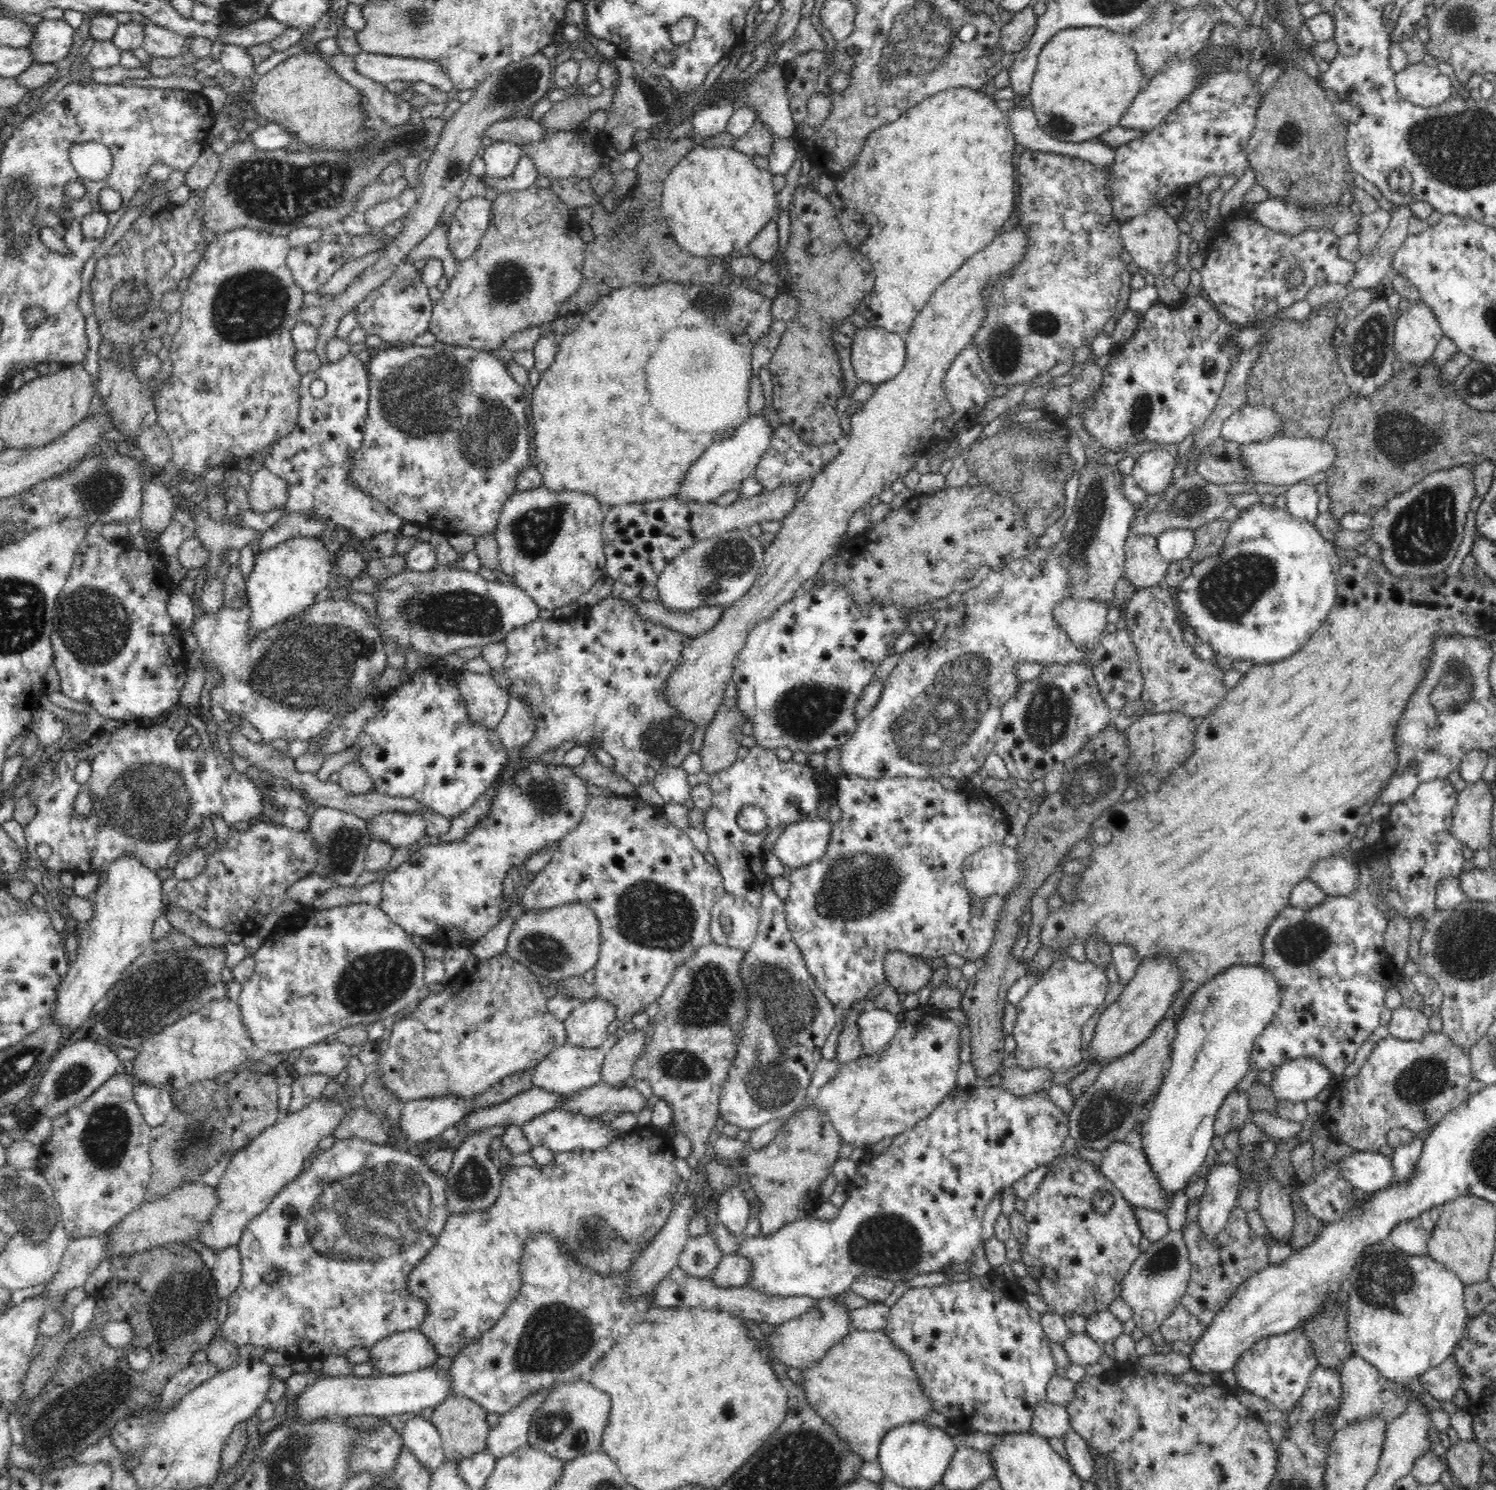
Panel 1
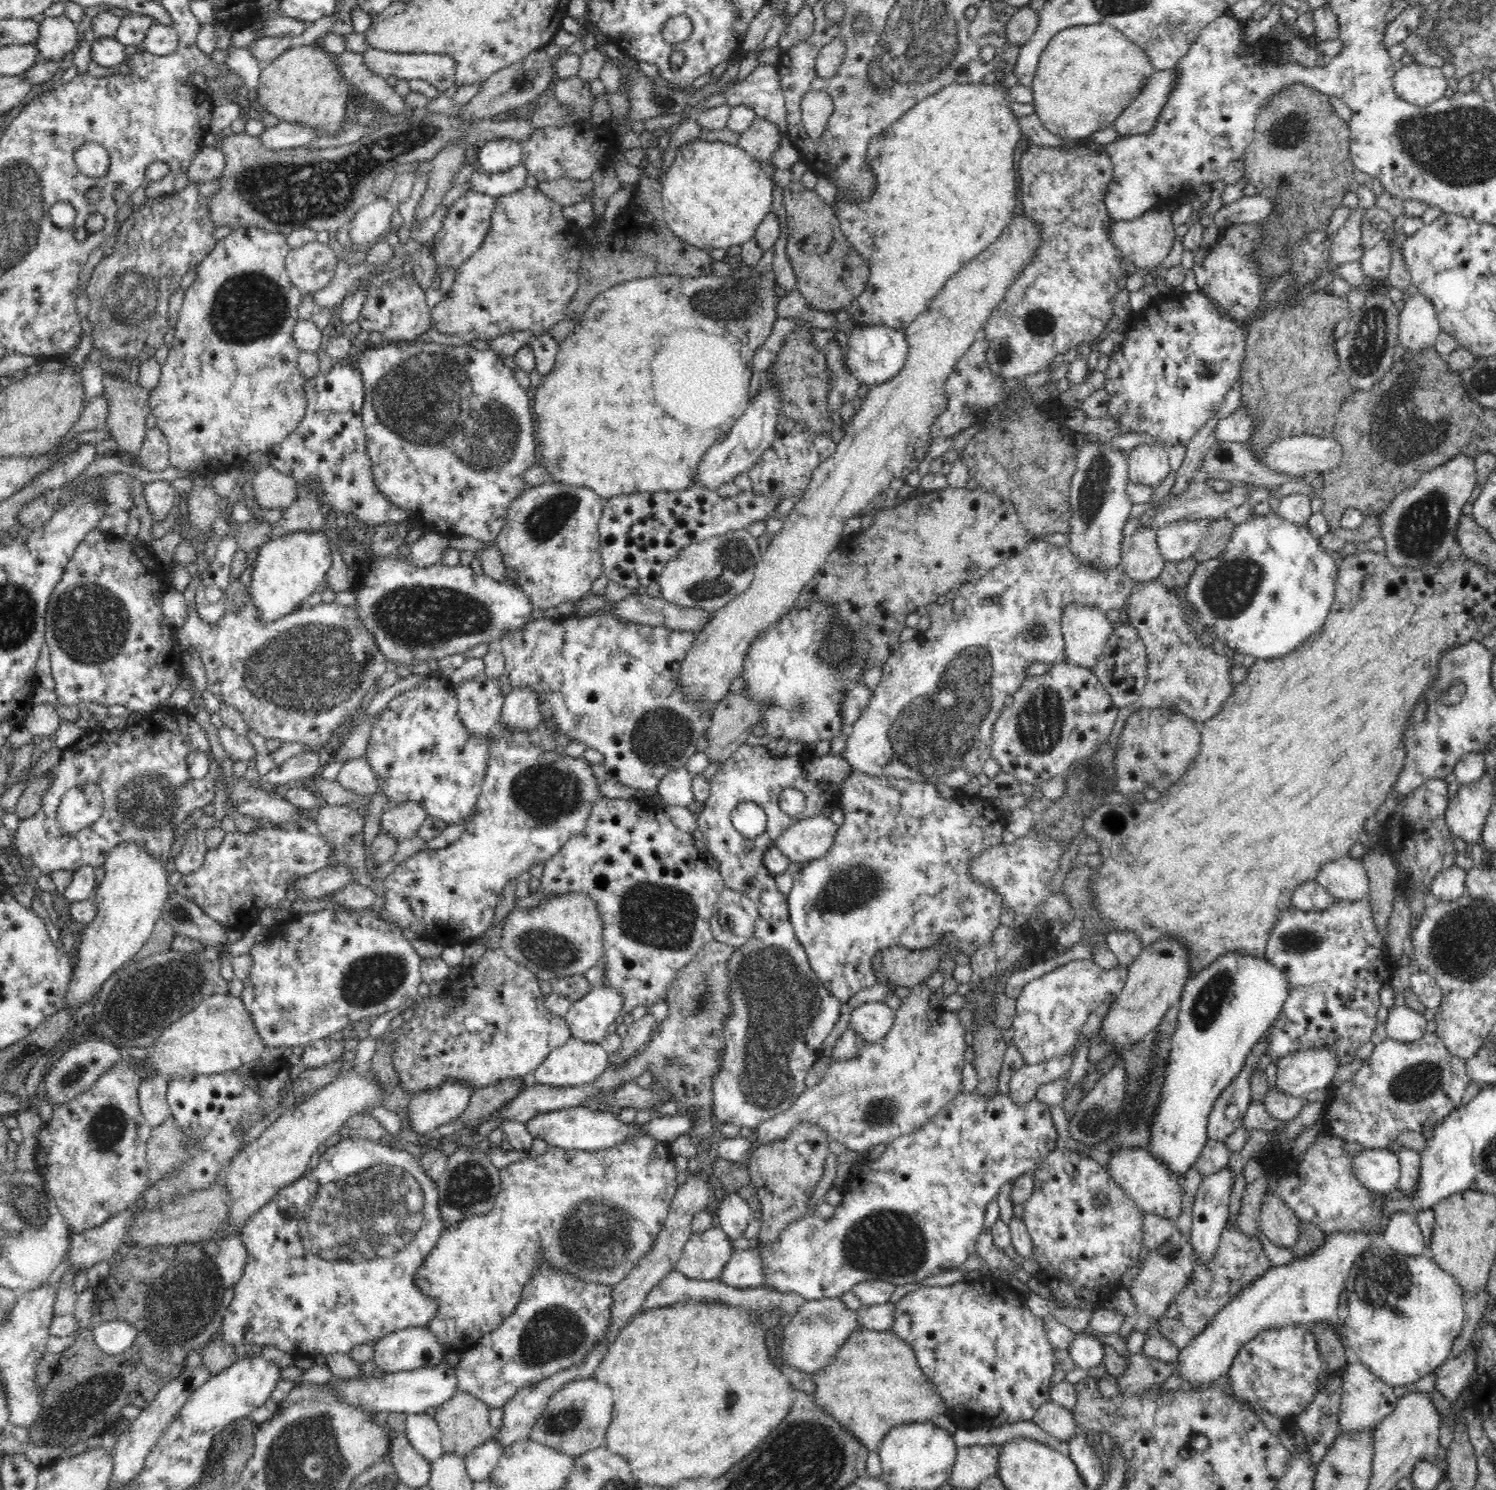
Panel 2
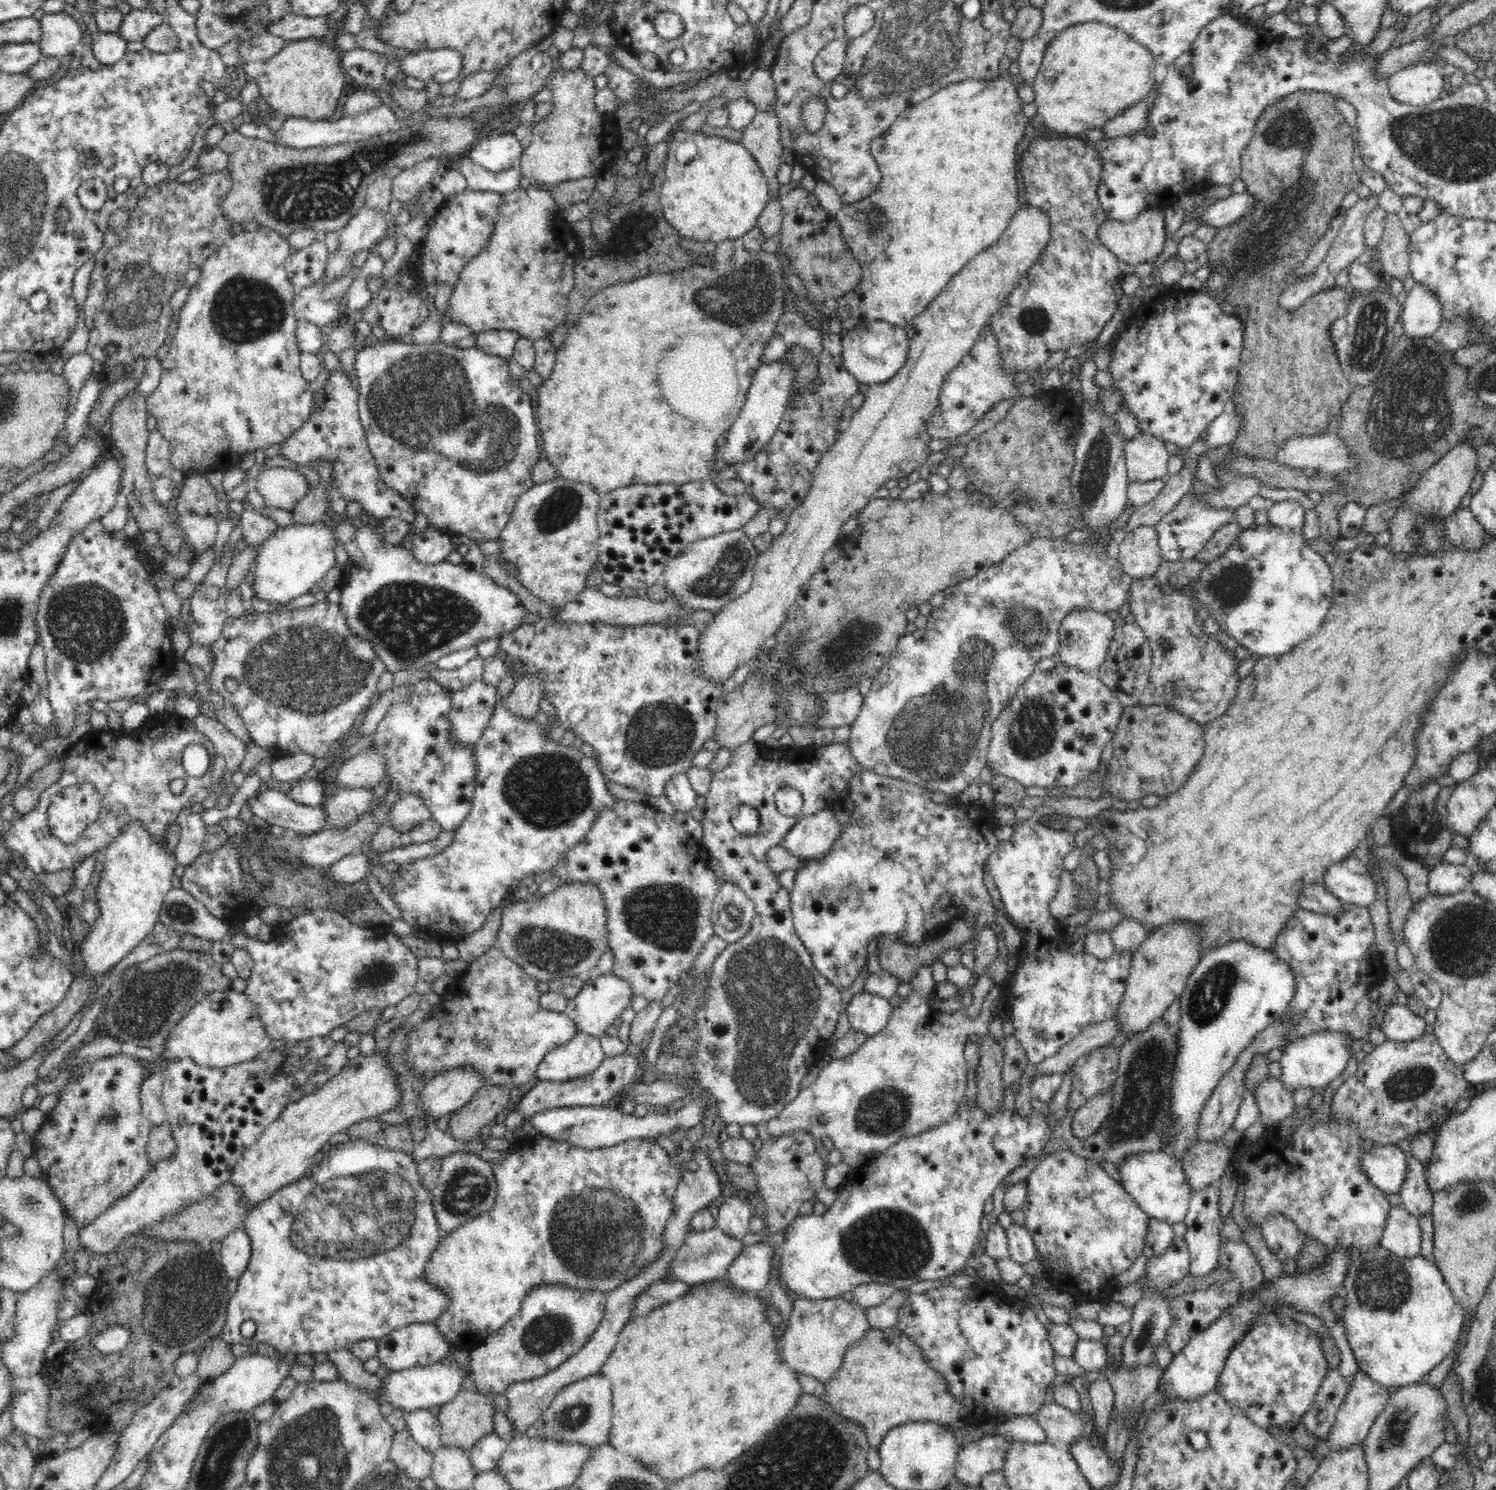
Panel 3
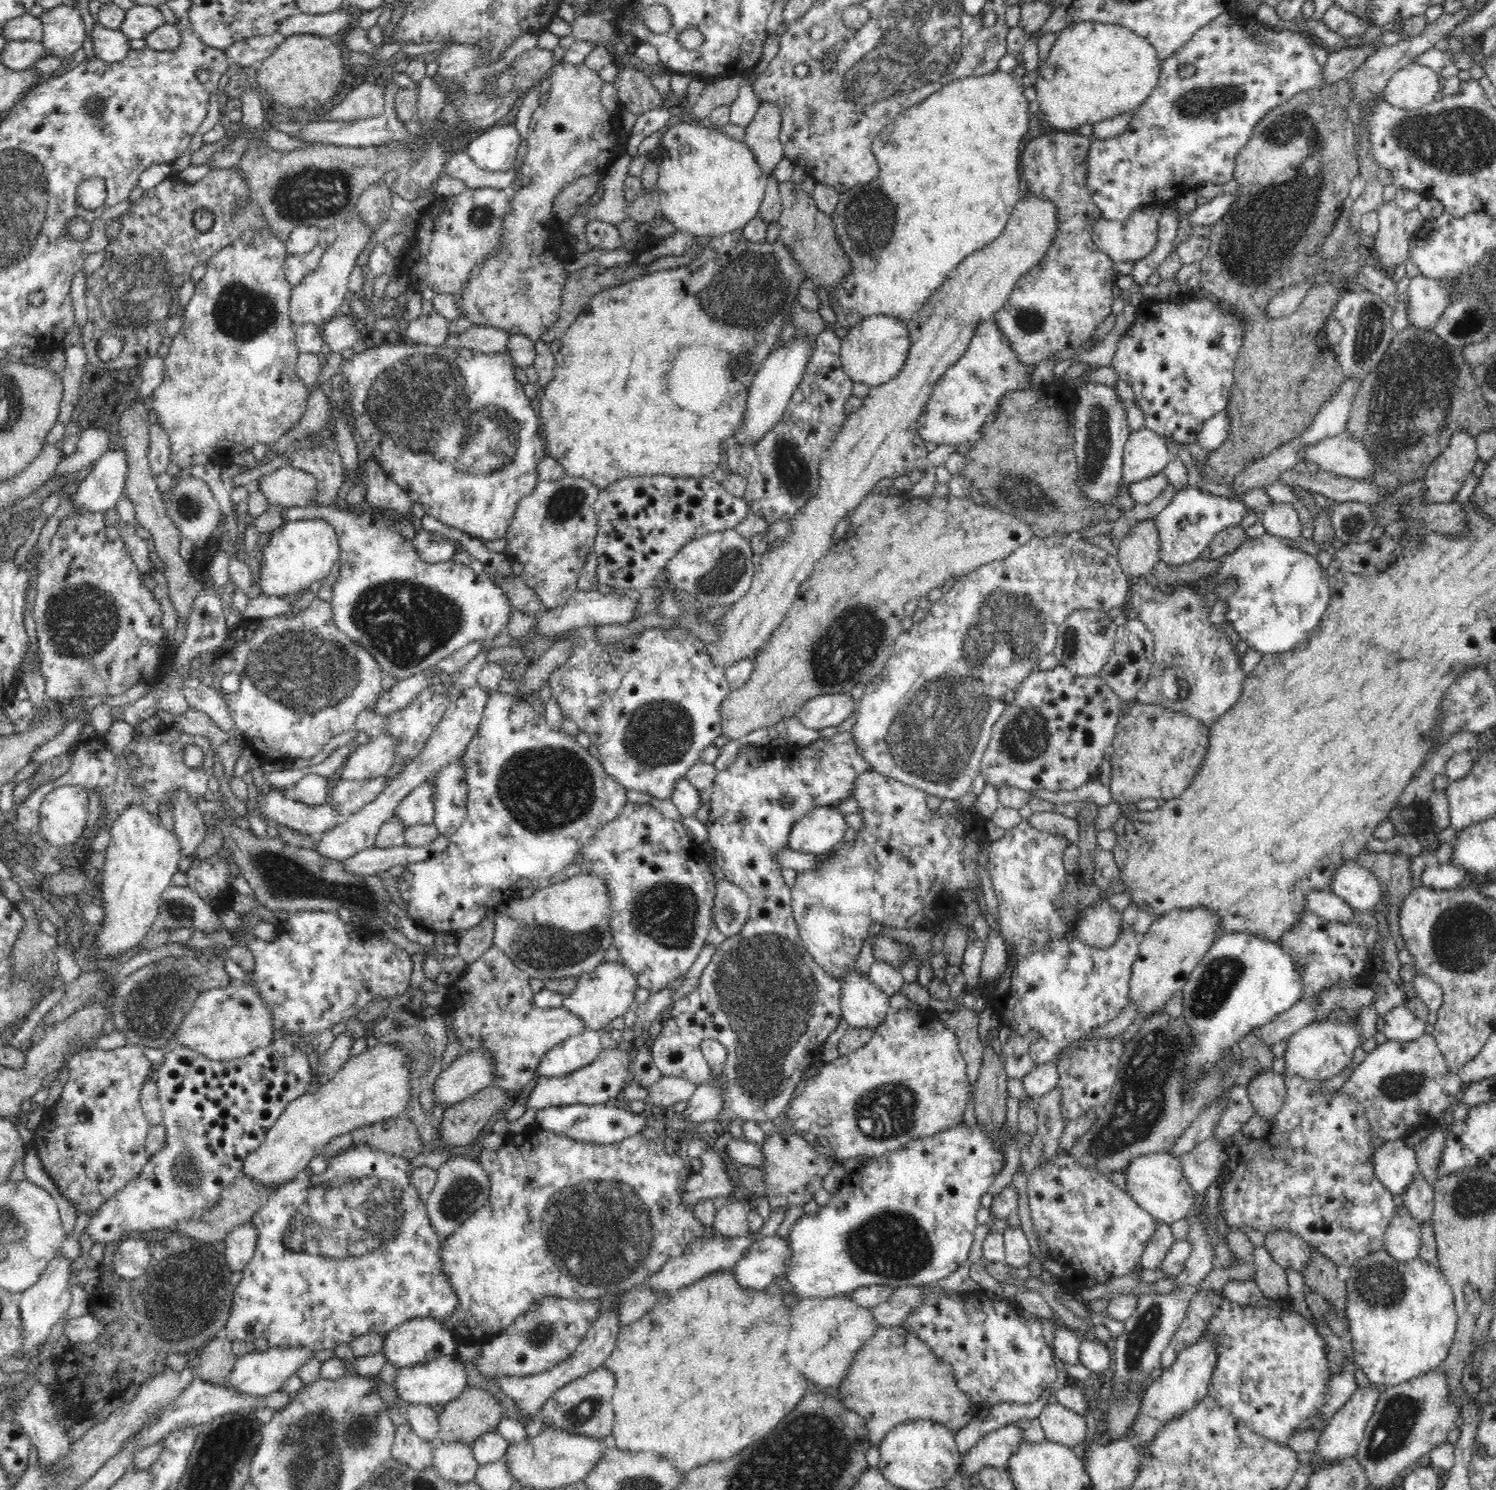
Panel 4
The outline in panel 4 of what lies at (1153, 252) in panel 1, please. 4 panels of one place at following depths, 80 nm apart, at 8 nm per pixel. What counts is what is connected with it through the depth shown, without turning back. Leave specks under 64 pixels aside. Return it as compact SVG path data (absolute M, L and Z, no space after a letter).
M1157 206L1137 208L1126 220L1108 220L1100 217L1092 227L1091 240L1098 250L1105 252L1113 262L1128 262L1143 259L1155 247L1158 240L1158 223L1163 209Z

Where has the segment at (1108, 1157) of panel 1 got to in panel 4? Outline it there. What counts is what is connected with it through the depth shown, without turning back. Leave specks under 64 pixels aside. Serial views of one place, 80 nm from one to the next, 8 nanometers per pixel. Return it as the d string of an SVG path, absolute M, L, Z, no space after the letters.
M1167 1150L1139 1156L1136 1160L1132 1160L1126 1168L1125 1178L1128 1194L1156 1221L1171 1225L1177 1220L1187 1218L1192 1211L1196 1196L1194 1189L1183 1173L1179 1157Z

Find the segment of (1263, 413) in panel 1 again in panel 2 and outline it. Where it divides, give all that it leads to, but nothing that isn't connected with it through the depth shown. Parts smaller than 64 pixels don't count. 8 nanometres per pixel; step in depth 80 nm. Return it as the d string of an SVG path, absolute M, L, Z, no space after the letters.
M1241 407L1233 414L1218 420L1215 437L1220 442L1245 443L1254 432L1256 432L1256 425L1252 413L1248 413L1245 407Z

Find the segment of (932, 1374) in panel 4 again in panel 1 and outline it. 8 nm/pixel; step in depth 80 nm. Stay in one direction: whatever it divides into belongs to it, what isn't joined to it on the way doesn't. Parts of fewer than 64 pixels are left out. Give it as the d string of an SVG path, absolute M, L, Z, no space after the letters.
M852 1330L839 1344L824 1354L824 1358L813 1368L802 1371L802 1389L806 1390L806 1399L816 1408L816 1412L828 1420L836 1429L838 1437L849 1443L851 1450L862 1457L862 1461L875 1461L879 1458L879 1447L886 1433L906 1423L923 1421L932 1410L932 1403L920 1387L919 1377L912 1367L912 1361L906 1351L896 1344L884 1331Z

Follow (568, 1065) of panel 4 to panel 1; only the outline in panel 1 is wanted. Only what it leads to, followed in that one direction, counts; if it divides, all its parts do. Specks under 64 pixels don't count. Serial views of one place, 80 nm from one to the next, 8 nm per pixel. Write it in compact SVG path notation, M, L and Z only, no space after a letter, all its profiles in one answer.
M568 1042L556 1047L551 1053L548 1053L544 1060L540 1061L540 1064L535 1066L533 1084L548 1092L560 1093L564 1096L582 1089L592 1088L592 1085L601 1081L605 1051L602 1047L584 1048Z

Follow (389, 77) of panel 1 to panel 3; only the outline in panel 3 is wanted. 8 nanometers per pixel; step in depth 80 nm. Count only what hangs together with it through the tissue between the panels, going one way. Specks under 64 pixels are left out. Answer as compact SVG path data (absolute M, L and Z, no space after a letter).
M452 48L412 52L400 60L400 70L406 77L412 76L426 83L430 80L436 80L438 84L458 83L463 68L462 53Z

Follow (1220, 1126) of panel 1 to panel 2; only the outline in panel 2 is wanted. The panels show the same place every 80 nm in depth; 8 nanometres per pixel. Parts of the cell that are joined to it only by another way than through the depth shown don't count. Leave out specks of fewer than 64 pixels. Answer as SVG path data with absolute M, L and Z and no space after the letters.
M1268 1031L1252 1046L1245 1065L1230 1084L1222 1090L1214 1102L1214 1108L1208 1117L1207 1137L1210 1140L1224 1141L1236 1128L1242 1126L1243 1114L1246 1114L1251 1100L1250 1077L1254 1064L1264 1056L1268 1048Z

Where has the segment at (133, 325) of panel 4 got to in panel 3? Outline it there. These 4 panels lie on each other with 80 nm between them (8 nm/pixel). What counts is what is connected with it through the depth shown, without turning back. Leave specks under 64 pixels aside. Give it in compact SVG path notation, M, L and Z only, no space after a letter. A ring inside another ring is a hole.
M227 168L203 174L198 180L188 183L180 183L176 179L162 181L149 187L144 196L139 198L135 208L128 209L127 223L116 232L120 243L108 249L104 262L95 264L85 300L85 325L89 332L87 353L92 356L98 369L110 371L119 364L133 366L138 358L144 356L156 357L158 349L165 344L166 337L175 336L177 319L170 298L184 285L188 270L200 268L208 256L233 235L230 228L236 225L236 221L224 217L220 207L230 188L232 175ZM106 342L118 344L118 352L112 358L106 358L106 354L102 352Z

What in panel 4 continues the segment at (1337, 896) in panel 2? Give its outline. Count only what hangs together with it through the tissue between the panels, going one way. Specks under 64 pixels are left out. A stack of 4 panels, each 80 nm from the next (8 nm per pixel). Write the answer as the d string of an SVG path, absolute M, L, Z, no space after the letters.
M1356 861L1344 864L1332 876L1330 884L1331 892L1357 912L1369 914L1382 902L1383 890L1378 877Z

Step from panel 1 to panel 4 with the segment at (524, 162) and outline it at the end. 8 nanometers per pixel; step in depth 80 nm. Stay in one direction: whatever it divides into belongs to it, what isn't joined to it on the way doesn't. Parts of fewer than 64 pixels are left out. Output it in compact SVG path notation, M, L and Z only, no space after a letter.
M454 150L439 172L439 176L453 176L463 180L467 187L496 188L509 191L513 182L516 182L516 175L513 169L504 172L490 172L480 168L466 151Z

